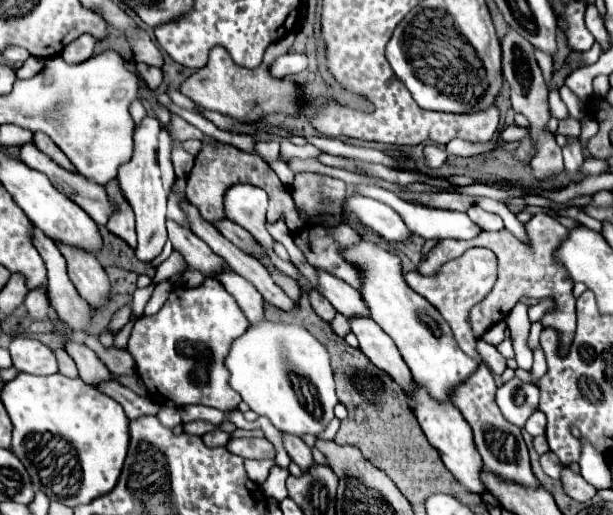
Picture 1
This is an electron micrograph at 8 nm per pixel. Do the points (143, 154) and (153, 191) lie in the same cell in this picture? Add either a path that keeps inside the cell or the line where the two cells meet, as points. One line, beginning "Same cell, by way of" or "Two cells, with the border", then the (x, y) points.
Same cell, by way of (148, 166), (149, 189)

